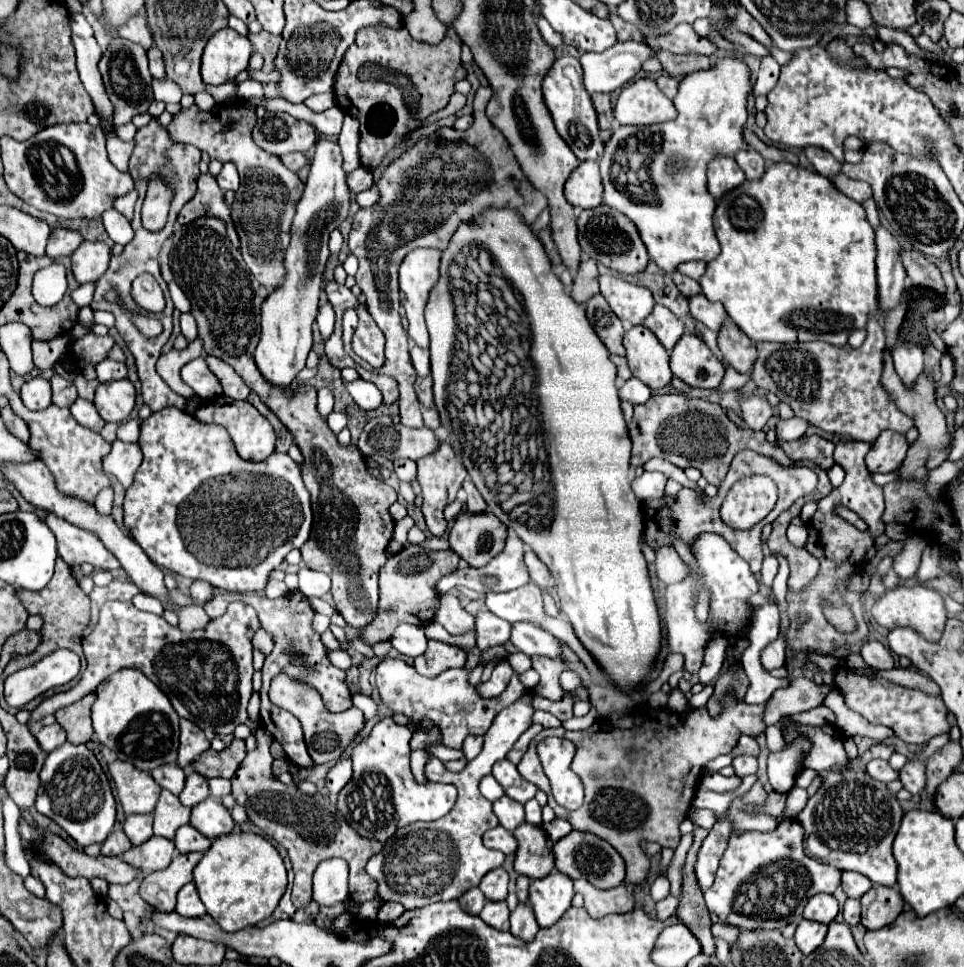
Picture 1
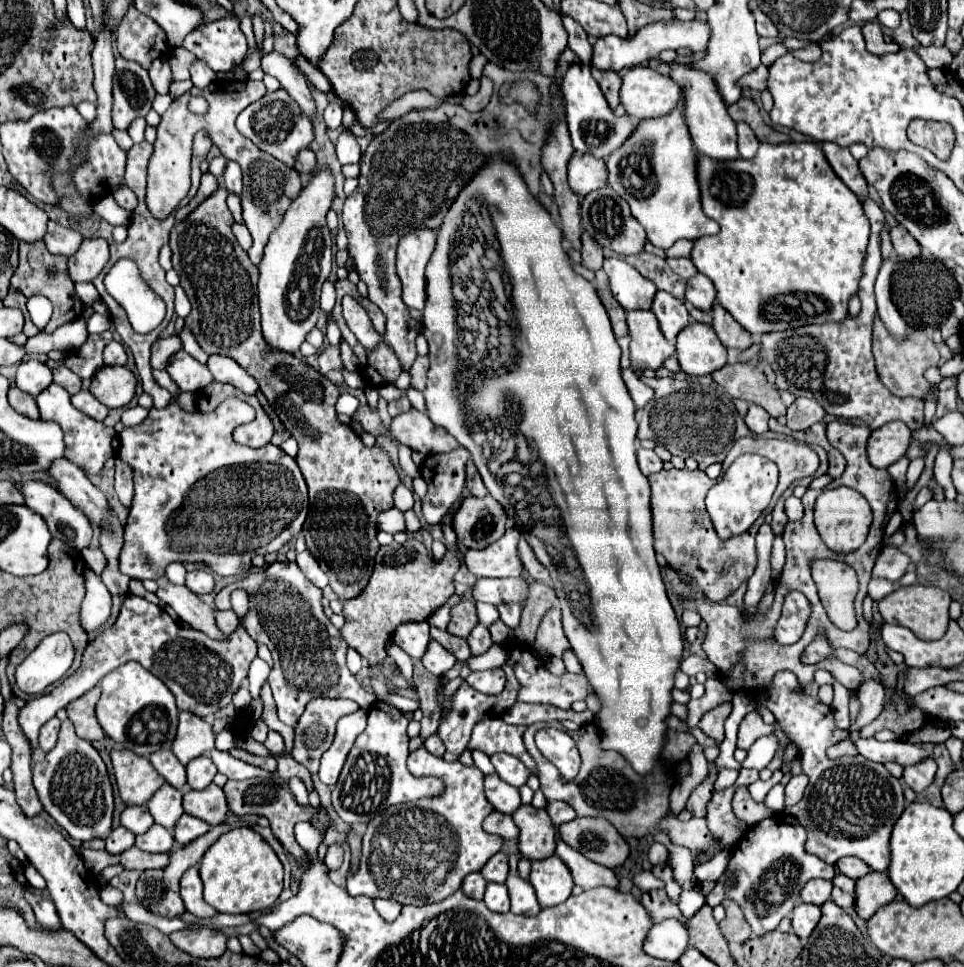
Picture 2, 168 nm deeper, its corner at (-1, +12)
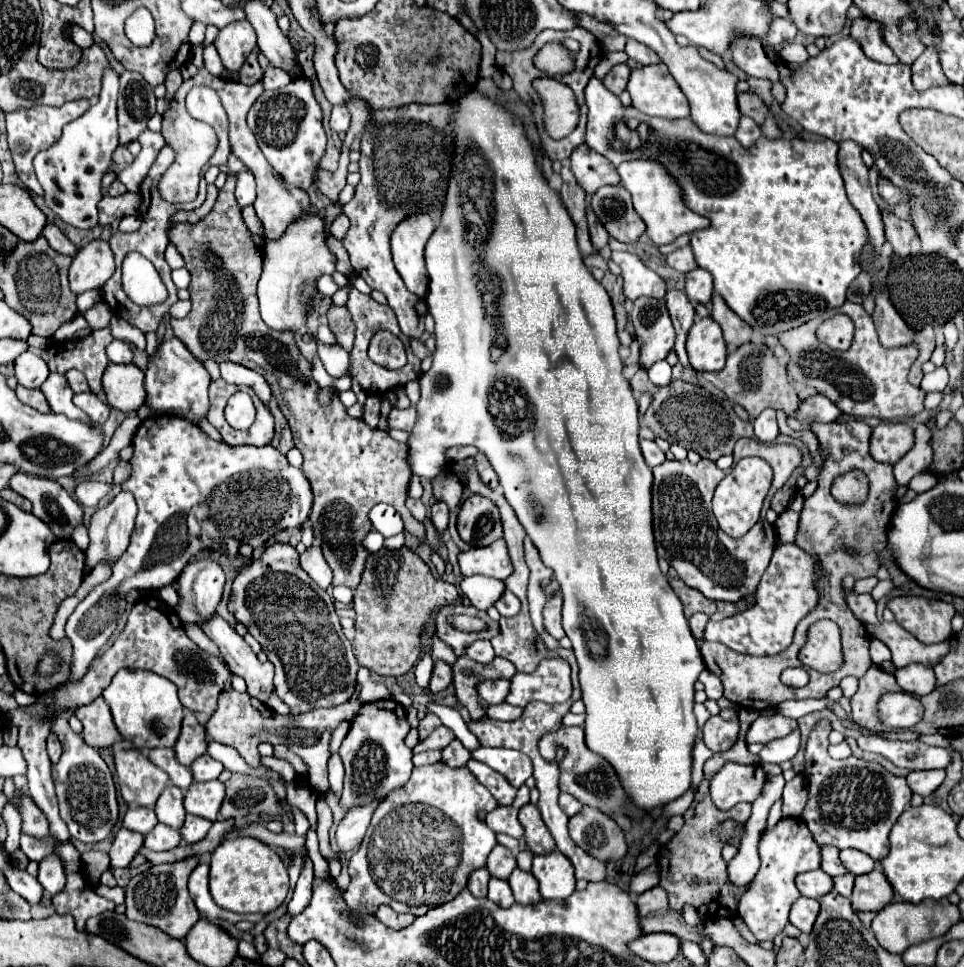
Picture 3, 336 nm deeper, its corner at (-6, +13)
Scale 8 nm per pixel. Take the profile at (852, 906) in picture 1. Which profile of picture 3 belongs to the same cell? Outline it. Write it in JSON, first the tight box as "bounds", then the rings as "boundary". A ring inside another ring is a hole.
{"bounds":[822,846,848,876],"boundary":[[[822,846],[822,870],[828,872],[830,876],[844,876],[848,870],[842,866],[838,858],[838,848],[834,846]]]}

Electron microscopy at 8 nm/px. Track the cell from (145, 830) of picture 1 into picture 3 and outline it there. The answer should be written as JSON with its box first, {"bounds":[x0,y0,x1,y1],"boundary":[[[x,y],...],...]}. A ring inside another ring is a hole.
{"bounds":[124,808,158,834],"boundary":[[[128,808],[124,816],[124,828],[148,834],[158,824],[158,818],[152,808]]]}

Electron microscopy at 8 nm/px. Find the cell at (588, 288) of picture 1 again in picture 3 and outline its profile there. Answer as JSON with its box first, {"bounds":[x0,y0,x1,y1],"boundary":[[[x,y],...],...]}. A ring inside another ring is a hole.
{"bounds":[588,210,610,250],"boundary":[[[588,210],[588,230],[590,230],[590,238],[592,238],[592,244],[596,250],[602,250],[604,246],[608,246],[610,236],[592,210]]]}

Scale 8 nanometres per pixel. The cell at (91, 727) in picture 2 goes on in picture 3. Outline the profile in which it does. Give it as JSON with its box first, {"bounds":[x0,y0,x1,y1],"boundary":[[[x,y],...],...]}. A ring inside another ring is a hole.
{"bounds":[74,696,120,748],"boundary":[[[102,696],[86,706],[76,708],[74,714],[84,724],[82,738],[86,740],[86,744],[94,748],[106,748],[120,740],[120,732],[116,730],[110,716],[110,708]]]}

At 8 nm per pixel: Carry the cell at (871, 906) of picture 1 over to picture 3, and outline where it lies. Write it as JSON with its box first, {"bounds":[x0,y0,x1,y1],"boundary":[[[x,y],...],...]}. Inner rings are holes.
{"bounds":[852,870,892,912],"boundary":[[[872,870],[868,874],[856,876],[852,906],[862,912],[880,912],[886,904],[892,902],[892,884],[884,878],[884,872]]]}

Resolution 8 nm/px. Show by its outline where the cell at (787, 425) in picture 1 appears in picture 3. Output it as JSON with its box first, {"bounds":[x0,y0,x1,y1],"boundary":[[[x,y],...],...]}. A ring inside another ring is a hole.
{"bounds":[796,394,842,426],"boundary":[[[814,394],[800,402],[796,420],[804,426],[810,426],[812,422],[834,422],[842,412],[822,394]]]}

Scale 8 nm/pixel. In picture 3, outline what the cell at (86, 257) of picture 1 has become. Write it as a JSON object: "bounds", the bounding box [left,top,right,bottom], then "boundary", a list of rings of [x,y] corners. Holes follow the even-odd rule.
{"bounds":[70,240,114,294],"boundary":[[[92,240],[82,246],[70,264],[70,288],[82,294],[92,288],[102,288],[114,272],[114,254],[104,240]]]}

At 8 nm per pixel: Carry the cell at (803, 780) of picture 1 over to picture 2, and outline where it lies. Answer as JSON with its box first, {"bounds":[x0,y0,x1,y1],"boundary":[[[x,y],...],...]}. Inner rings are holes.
{"bounds":[765,773,791,813],"boundary":[[[791,773],[784,774],[781,783],[779,783],[779,785],[775,785],[775,787],[769,791],[769,795],[765,797],[765,805],[767,805],[773,813],[781,813],[781,811],[785,809],[784,789],[791,777]]]}

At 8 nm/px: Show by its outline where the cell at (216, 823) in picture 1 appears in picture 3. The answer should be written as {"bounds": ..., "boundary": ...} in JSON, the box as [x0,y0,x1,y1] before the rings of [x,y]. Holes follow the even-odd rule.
{"bounds":[184,780,224,822],"boundary":[[[220,780],[204,784],[194,782],[184,796],[184,808],[188,814],[202,816],[212,822],[216,820],[222,802],[224,802],[224,784]]]}

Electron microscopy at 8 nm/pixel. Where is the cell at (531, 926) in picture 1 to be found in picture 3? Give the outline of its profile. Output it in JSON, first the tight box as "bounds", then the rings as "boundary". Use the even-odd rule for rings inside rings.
{"bounds":[508,868,542,906],"boundary":[[[516,868],[510,874],[508,884],[510,884],[510,888],[512,888],[514,898],[516,898],[518,904],[528,906],[528,904],[536,904],[536,902],[542,900],[540,892],[538,892],[538,882],[536,882],[536,878],[532,878],[530,872],[524,872],[524,870]]]}

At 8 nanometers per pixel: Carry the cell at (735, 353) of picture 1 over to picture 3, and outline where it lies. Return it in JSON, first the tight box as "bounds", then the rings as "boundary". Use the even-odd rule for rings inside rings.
{"bounds":[712,294,752,346],"boundary":[[[718,294],[712,296],[712,318],[722,326],[726,344],[742,346],[744,342],[750,342],[752,328],[744,320],[740,320]]]}

